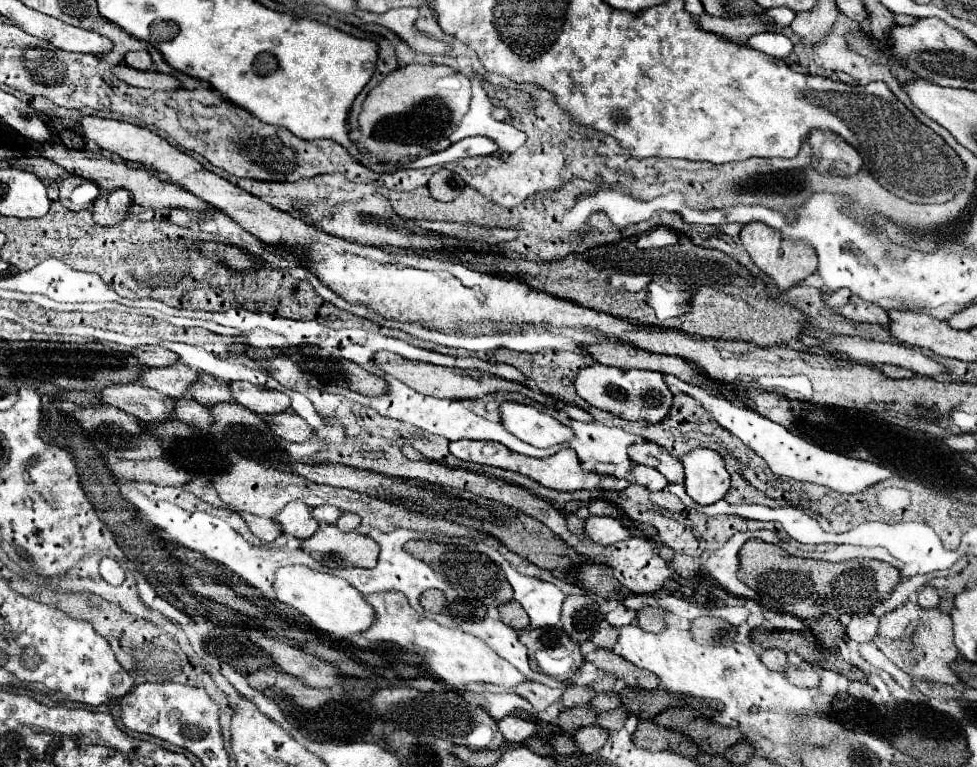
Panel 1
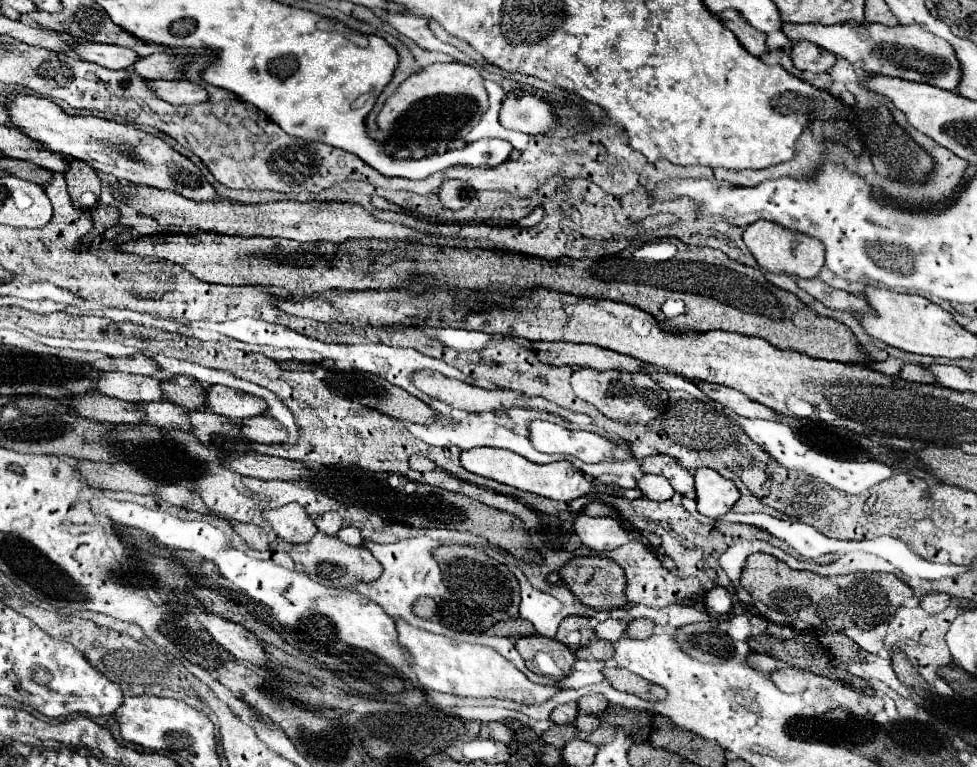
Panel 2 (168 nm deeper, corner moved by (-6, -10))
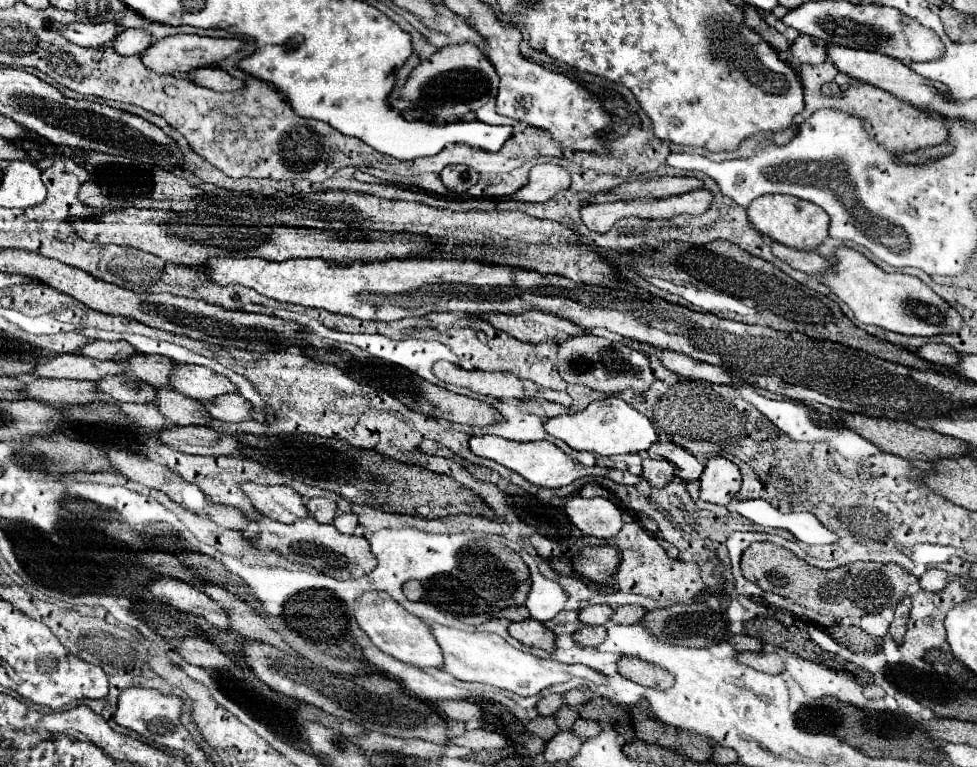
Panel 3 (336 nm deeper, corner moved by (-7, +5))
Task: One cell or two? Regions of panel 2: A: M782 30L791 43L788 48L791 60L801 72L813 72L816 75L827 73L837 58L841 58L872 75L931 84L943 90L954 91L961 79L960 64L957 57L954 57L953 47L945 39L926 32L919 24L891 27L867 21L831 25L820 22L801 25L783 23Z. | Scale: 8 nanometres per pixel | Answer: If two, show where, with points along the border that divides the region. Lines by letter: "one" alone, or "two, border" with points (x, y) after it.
A: two, border (791, 44), (805, 40), (814, 43), (818, 47), (822, 47), (836, 58)

